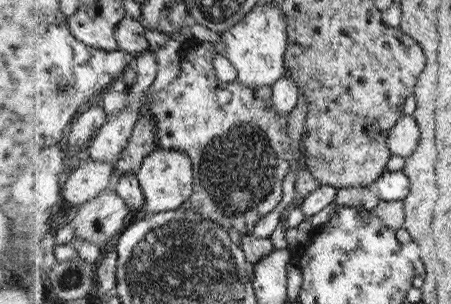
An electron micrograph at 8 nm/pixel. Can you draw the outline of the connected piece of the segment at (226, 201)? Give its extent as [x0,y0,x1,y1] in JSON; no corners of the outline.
[149,42,293,235]

